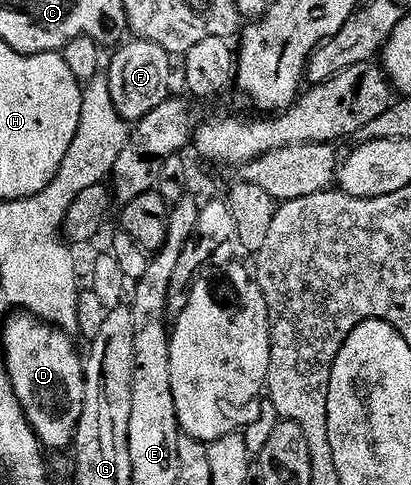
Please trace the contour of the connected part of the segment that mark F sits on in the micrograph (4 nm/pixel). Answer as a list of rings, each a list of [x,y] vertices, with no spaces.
[[[146,38],[132,41],[116,47],[117,55],[107,62],[107,77],[111,100],[119,116],[130,124],[136,124],[143,116],[147,116],[147,112],[155,112],[159,104],[170,98],[169,77],[173,74],[174,59],[163,48],[159,48],[159,44],[148,42]]]

